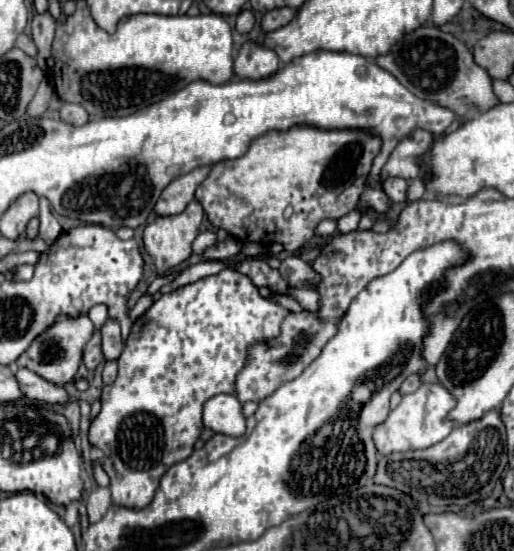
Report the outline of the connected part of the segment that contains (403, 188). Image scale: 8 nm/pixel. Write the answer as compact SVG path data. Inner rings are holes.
M388 178L388 180L384 180L382 188L390 196L390 200L394 200L394 202L406 202L408 182L404 178Z

